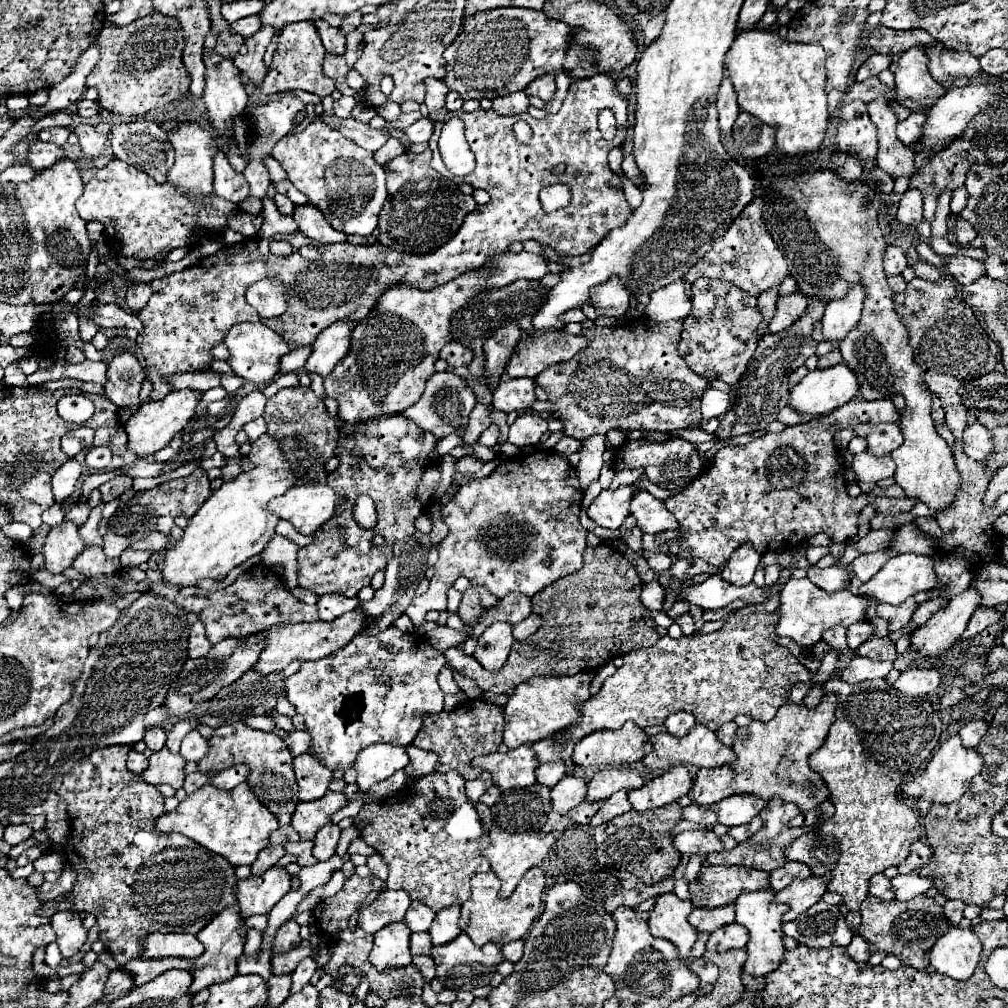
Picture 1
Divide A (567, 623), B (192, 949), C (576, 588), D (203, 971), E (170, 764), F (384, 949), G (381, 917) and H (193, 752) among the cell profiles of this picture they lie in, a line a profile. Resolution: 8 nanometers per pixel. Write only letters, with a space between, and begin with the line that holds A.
A C
B
D
E
F
G
H

